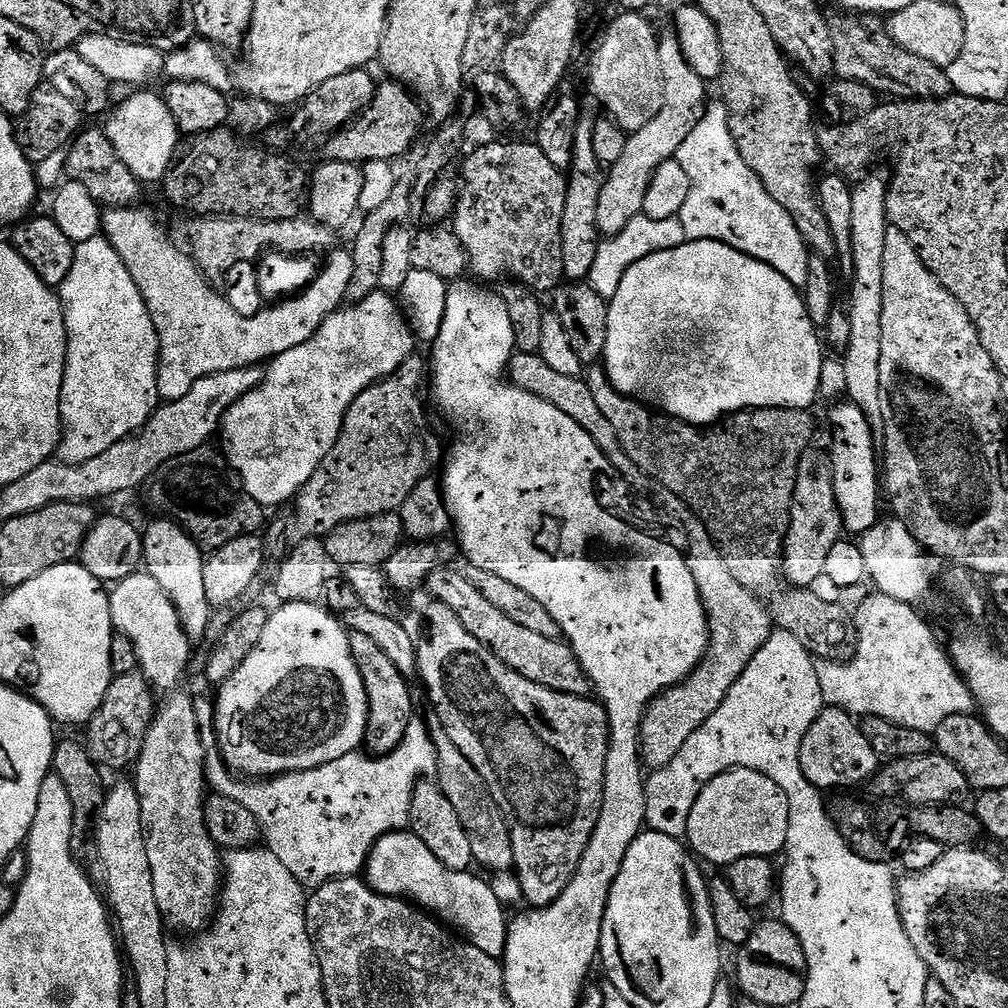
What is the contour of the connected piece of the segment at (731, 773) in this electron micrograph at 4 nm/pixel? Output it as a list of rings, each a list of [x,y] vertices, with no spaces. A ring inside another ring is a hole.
[[[734,767],[718,774],[698,794],[690,811],[686,844],[701,861],[709,860],[721,866],[738,862],[738,858],[772,858],[775,852],[785,851],[793,824],[788,799],[782,789],[770,782],[766,774]]]

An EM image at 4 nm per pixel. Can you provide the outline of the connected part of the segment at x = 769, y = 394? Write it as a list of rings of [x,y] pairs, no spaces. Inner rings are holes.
[[[689,240],[676,249],[652,253],[629,266],[622,278],[618,292],[607,301],[609,330],[602,357],[602,367],[608,373],[608,381],[623,396],[633,397],[653,409],[659,410],[673,420],[684,420],[688,424],[707,426],[715,424],[733,412],[747,412],[749,408],[802,408],[811,409],[812,403],[820,396],[822,366],[826,359],[826,348],[821,333],[813,324],[804,305],[801,289],[792,285],[778,270],[763,264],[746,253],[739,252],[721,241]]]

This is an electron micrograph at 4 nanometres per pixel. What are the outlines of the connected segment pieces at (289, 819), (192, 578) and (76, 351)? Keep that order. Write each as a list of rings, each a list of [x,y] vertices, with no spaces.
[[[197,695],[193,699],[193,708],[204,747],[204,776],[207,783],[211,787],[213,784],[216,787],[213,789],[219,795],[234,798],[234,802],[242,802],[242,806],[246,806],[246,810],[250,810],[250,814],[258,818],[263,843],[306,890],[315,890],[327,880],[339,880],[341,876],[360,876],[365,871],[368,855],[380,839],[387,832],[409,827],[413,790],[421,779],[431,777],[437,771],[437,752],[431,731],[420,717],[414,716],[403,742],[389,755],[373,757],[355,751],[342,758],[334,758],[334,762],[326,762],[326,766],[318,766],[314,770],[288,772],[284,776],[271,778],[241,778],[230,771],[218,751],[215,703],[210,698],[208,700]]]
[[[156,518],[142,534],[143,567],[156,582],[167,591],[168,597],[174,602],[179,612],[184,632],[193,642],[202,641],[207,637],[212,609],[203,589],[203,573],[205,555],[203,549],[191,535],[177,522],[170,518]]]
[[[102,234],[90,242],[76,245],[74,266],[66,274],[66,282],[58,289],[68,335],[66,370],[60,395],[60,447],[58,458],[64,464],[81,464],[98,454],[106,454],[114,442],[137,432],[158,407],[160,391],[156,367],[160,364],[160,343],[154,322],[146,310],[146,302],[126,270],[126,262],[118,258],[118,250]]]

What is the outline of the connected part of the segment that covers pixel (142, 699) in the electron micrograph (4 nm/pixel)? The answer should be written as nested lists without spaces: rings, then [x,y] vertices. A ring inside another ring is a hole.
[[[139,670],[113,679],[104,699],[104,705],[92,715],[92,719],[86,725],[86,731],[88,731],[86,747],[92,753],[92,759],[97,765],[105,769],[106,767],[124,768],[127,764],[128,767],[135,765],[142,746],[146,742],[146,734],[148,727],[152,725],[152,717],[156,714],[158,700],[155,698],[157,699],[152,685]]]

